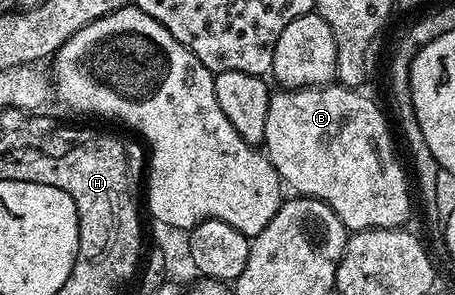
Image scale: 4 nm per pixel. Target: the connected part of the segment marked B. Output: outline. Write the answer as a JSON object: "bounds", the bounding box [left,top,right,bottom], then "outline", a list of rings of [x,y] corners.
{"bounds":[262,83,411,231],"outline":[[[338,83],[305,89],[280,88],[272,92],[262,148],[277,171],[280,182],[288,190],[304,197],[321,199],[333,207],[337,219],[341,219],[348,231],[397,229],[408,224],[407,216],[411,213],[407,177],[395,158],[395,149],[391,146],[391,129],[382,111],[359,92],[363,91]]]}

